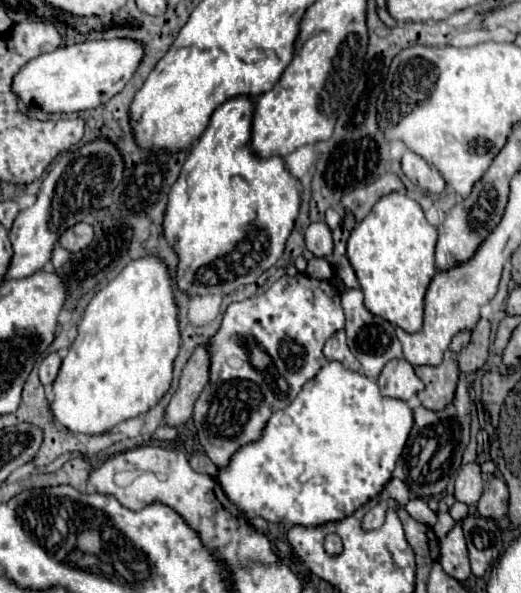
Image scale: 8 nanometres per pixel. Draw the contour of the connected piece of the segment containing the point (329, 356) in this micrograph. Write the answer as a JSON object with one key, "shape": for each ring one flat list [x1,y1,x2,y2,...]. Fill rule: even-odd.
{"shape":[[338,330,336,334,332,334,326,344,324,344,324,356,328,362,336,360,340,362,344,368,348,370,360,370,360,362,352,356,352,352,346,346,346,336,344,330]]}

